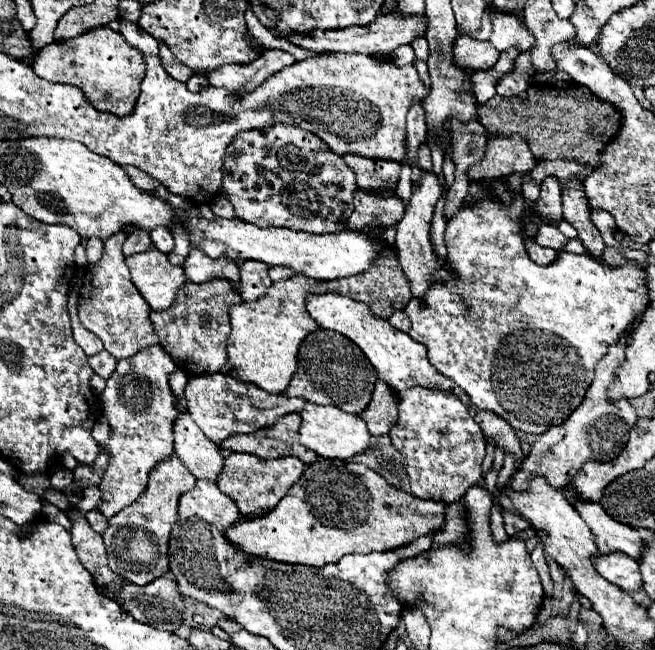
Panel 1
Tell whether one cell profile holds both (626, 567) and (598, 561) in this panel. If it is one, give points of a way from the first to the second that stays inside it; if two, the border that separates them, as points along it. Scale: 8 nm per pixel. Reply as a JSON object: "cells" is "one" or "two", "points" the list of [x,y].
{"cells":"one","points":[[614,569]]}

